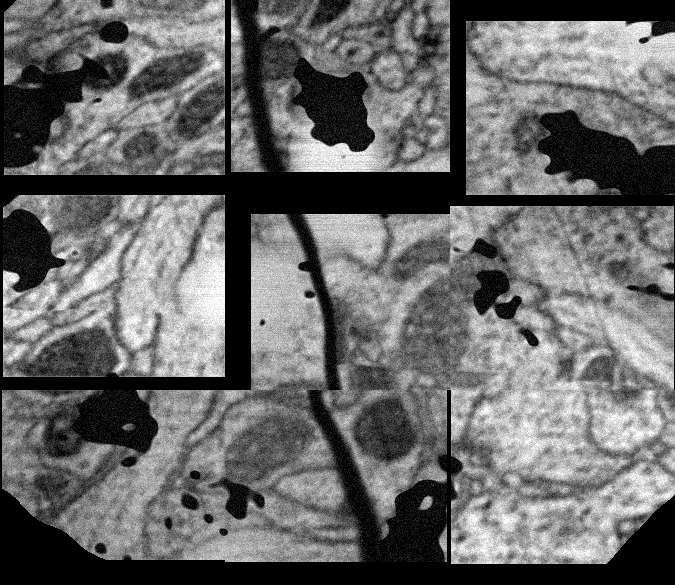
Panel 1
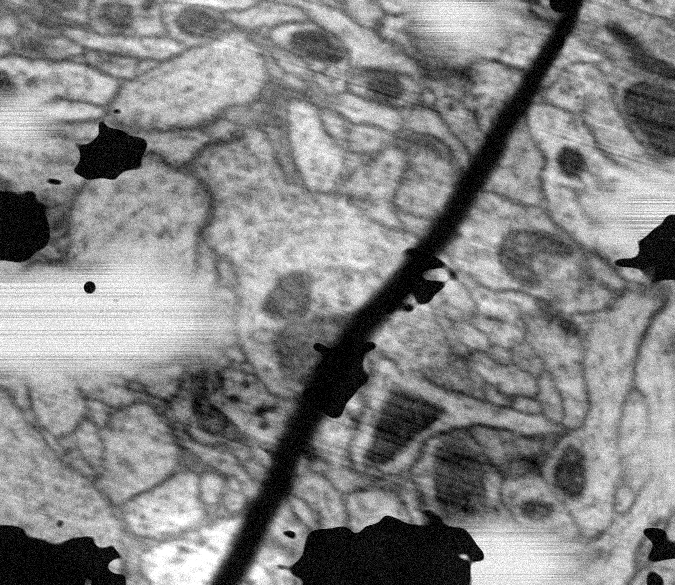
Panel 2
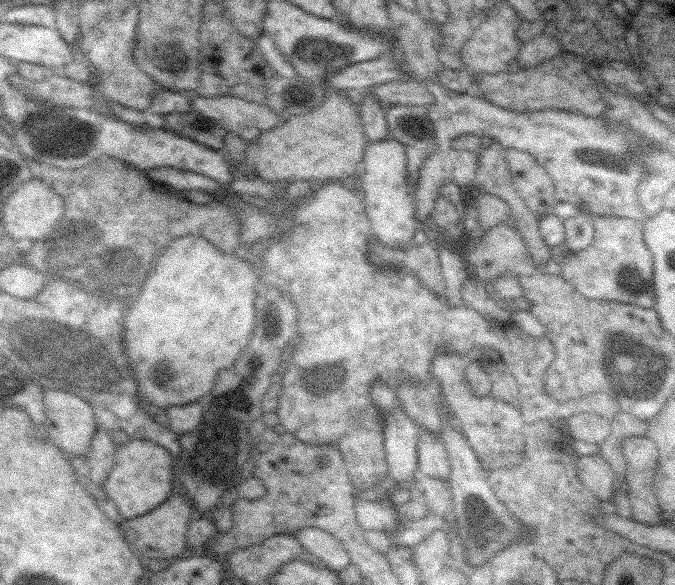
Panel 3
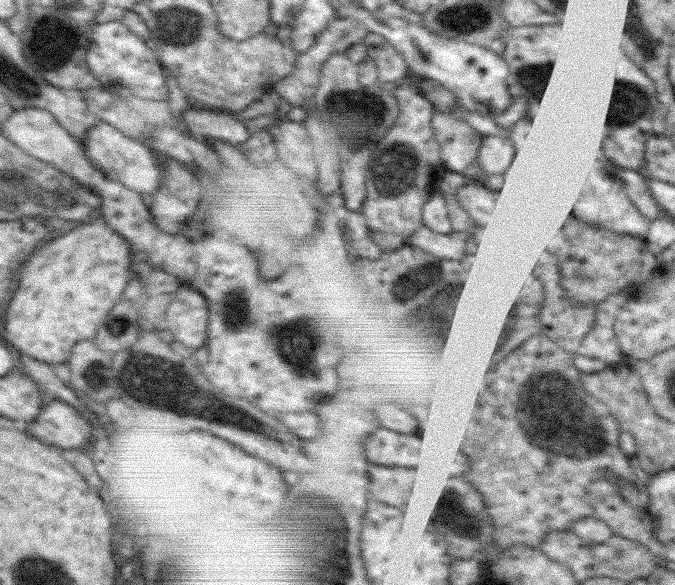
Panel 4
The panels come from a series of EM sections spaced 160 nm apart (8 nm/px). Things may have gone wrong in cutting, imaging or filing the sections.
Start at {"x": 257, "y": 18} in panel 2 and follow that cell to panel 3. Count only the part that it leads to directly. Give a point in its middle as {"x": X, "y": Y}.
{"x": 403, "y": 93}

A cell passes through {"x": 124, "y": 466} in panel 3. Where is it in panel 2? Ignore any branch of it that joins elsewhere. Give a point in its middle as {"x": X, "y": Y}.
{"x": 141, "y": 448}

